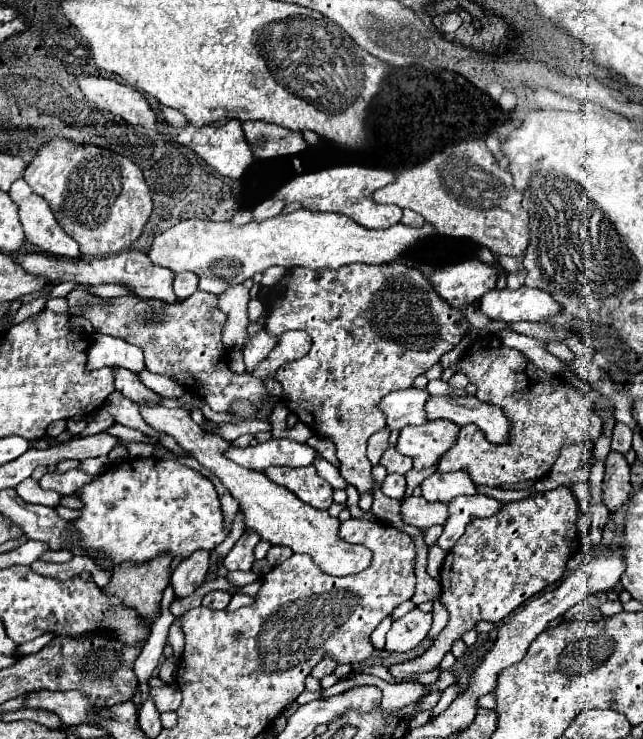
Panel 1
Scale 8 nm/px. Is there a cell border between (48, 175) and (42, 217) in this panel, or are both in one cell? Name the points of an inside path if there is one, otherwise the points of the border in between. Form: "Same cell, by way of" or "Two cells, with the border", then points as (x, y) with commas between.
Two cells, with the border (23, 178), (35, 195), (45, 199), (59, 225), (61, 225), (69, 237), (75, 240)

